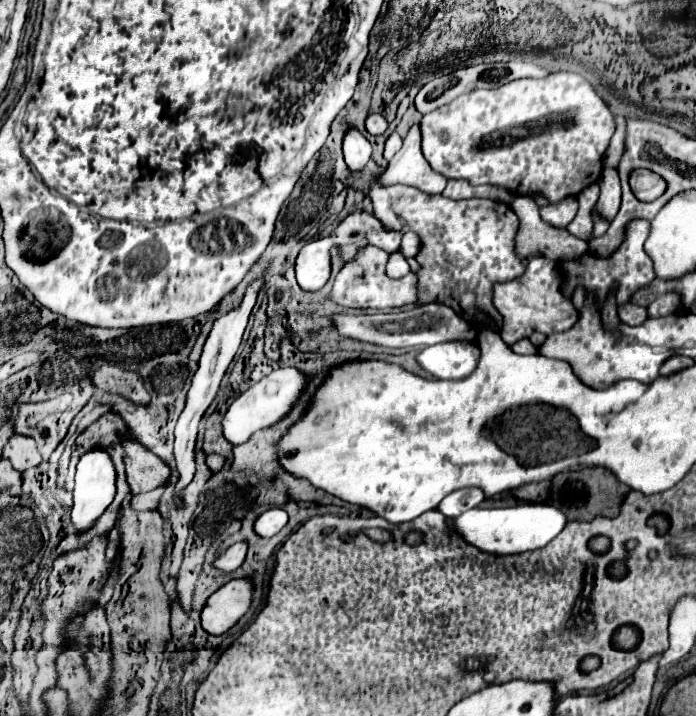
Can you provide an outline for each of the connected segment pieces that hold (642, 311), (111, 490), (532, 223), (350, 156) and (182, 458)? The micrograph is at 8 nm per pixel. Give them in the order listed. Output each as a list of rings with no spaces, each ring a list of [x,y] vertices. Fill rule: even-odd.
[[[622,304],[620,308],[617,308],[618,316],[624,324],[628,326],[640,326],[644,320],[646,320],[646,308],[642,306],[636,306],[636,304]]]
[[[100,446],[90,448],[80,456],[78,470],[76,470],[76,486],[74,486],[74,508],[72,508],[72,522],[78,532],[88,530],[108,508],[116,494],[116,466],[106,450]]]
[[[516,196],[512,202],[512,210],[520,220],[518,236],[516,236],[516,252],[522,258],[528,254],[544,252],[550,260],[562,260],[570,256],[580,256],[588,252],[588,244],[576,236],[572,236],[566,228],[556,228],[540,218],[540,208],[528,196]]]
[[[350,128],[348,134],[344,136],[342,150],[344,150],[344,160],[352,172],[362,170],[372,156],[370,142],[356,128]]]
[[[262,278],[254,280],[248,290],[246,290],[246,296],[242,300],[242,304],[228,312],[226,316],[218,318],[212,326],[212,332],[204,344],[204,350],[202,350],[202,356],[200,356],[200,366],[192,378],[192,386],[188,390],[188,396],[186,396],[186,406],[178,418],[178,424],[176,424],[176,444],[174,444],[174,456],[176,456],[176,466],[178,466],[178,472],[180,472],[180,480],[178,480],[178,486],[176,486],[176,492],[180,494],[182,488],[192,480],[194,476],[194,456],[196,456],[196,438],[198,438],[198,424],[206,412],[206,408],[212,404],[216,392],[218,392],[218,386],[220,386],[220,380],[224,378],[224,372],[228,370],[234,354],[238,352],[238,346],[242,342],[242,334],[246,330],[246,324],[248,324],[248,316],[254,308],[254,302],[256,302],[256,294],[260,292],[262,288]]]

